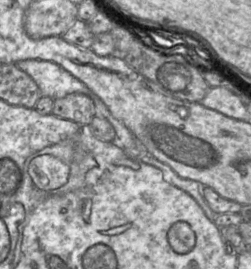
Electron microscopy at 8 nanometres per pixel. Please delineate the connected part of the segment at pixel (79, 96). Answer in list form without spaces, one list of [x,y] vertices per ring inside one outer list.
[[[71,93],[54,99],[52,114],[84,125],[89,125],[96,117],[92,99],[82,93]]]

